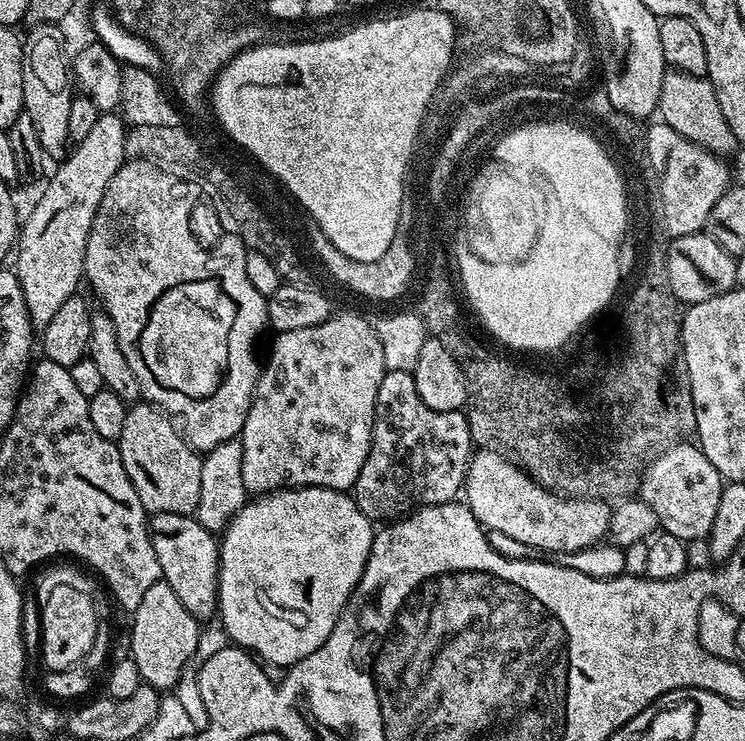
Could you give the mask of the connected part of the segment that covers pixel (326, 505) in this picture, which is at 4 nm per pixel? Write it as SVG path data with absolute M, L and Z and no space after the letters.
M282 488L278 492L270 492L263 496L249 499L244 508L224 529L219 537L220 546L220 581L216 591L216 602L218 605L218 624L223 628L227 639L233 645L245 650L251 650L261 661L272 664L284 664L291 666L298 663L302 658L314 654L326 638L334 630L342 610L352 597L353 590L364 573L364 567L368 564L370 550L372 549L372 537L374 535L373 521L357 506L355 499L348 492L335 492L329 488Z

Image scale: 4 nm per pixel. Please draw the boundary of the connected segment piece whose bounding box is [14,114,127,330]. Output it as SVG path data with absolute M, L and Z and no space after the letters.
M102 114L98 122L94 122L90 134L75 145L76 152L69 151L57 163L61 164L53 176L51 173L47 177L44 193L37 198L32 213L25 220L23 217L14 249L14 271L37 329L43 330L48 325L66 298L77 295L79 288L76 287L85 279L86 242L90 238L94 214L102 202L102 194L106 194L110 186L110 178L118 174L126 140L125 121L116 114Z

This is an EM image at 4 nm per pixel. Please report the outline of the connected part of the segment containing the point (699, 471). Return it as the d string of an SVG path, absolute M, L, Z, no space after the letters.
M672 442L667 445L668 456L660 456L638 480L639 499L650 506L656 515L656 523L674 538L688 541L708 537L714 526L714 514L718 514L718 498L724 484L714 470L710 458L695 443Z

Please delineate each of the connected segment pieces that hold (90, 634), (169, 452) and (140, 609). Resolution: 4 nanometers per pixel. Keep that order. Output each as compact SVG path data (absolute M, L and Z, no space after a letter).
M56 584L48 592L48 597L44 600L44 609L40 612L40 652L44 655L44 668L49 672L66 670L74 666L94 646L96 637L96 602L93 593L83 592L80 588L75 588L72 584Z
M141 402L131 405L126 414L126 426L122 426L122 438L118 442L122 466L148 514L182 514L191 516L198 506L198 494L202 494L202 456L190 447L175 423L165 416L155 404Z
M160 579L146 594L142 594L142 602L138 602L132 620L132 652L131 659L138 666L141 681L157 690L172 690L180 676L185 674L187 664L197 655L200 644L201 625L178 602L178 594L170 590L165 580Z

